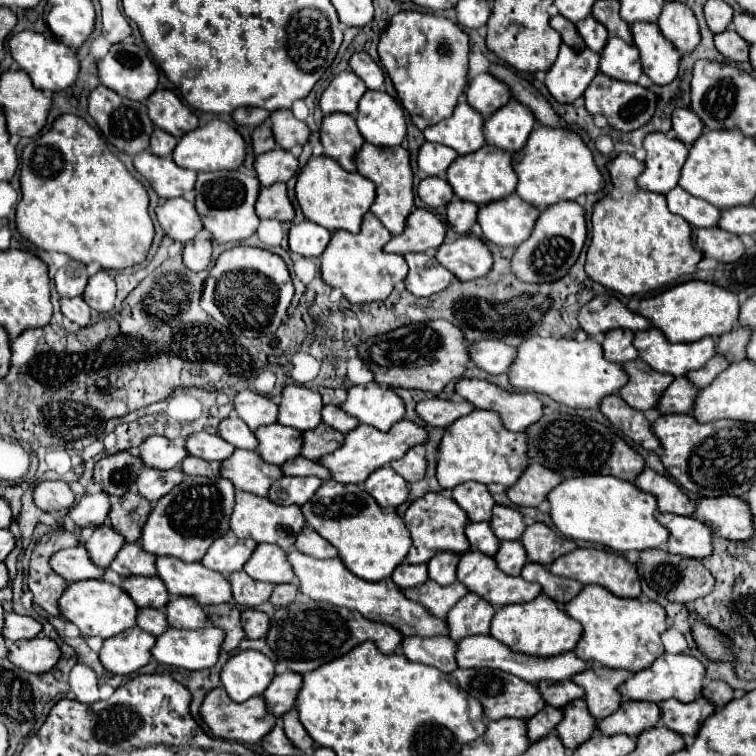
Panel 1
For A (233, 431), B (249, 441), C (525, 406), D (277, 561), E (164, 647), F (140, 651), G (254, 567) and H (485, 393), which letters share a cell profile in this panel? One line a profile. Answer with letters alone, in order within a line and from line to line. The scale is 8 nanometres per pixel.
A B
C H
D G
E
F

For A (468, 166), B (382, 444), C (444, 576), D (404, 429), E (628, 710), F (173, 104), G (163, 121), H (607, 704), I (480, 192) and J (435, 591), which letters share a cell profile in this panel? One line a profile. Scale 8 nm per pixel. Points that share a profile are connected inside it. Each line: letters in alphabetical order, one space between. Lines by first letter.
A I
B D
C
E
F G
H
J

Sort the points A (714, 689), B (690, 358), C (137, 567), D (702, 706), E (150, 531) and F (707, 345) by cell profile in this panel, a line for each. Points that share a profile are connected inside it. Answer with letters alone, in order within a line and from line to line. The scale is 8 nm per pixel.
A
B F
C
D
E

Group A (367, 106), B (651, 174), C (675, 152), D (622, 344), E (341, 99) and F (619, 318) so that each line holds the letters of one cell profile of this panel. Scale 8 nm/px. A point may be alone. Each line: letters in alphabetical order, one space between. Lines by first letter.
A
B C
D
E
F

